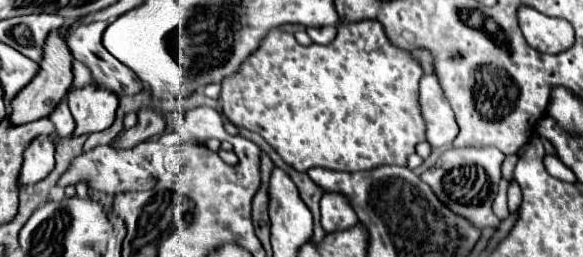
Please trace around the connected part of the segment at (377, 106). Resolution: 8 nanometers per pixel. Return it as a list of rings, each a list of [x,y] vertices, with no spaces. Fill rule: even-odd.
[[[374,20],[338,26],[338,36],[328,46],[300,46],[294,34],[270,30],[262,46],[246,58],[238,74],[222,80],[224,90],[220,100],[232,124],[258,132],[298,172],[314,166],[350,172],[372,170],[380,164],[406,166],[416,144],[426,140],[418,106],[420,76],[420,64],[410,52],[392,46],[382,26]]]

